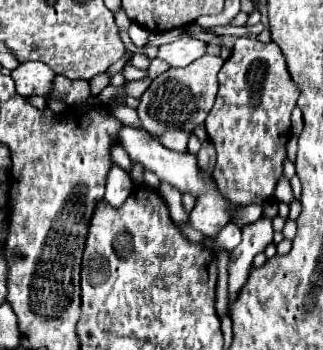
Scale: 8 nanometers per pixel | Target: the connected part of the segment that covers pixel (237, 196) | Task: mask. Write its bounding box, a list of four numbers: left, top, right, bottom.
[204,36,298,206]

